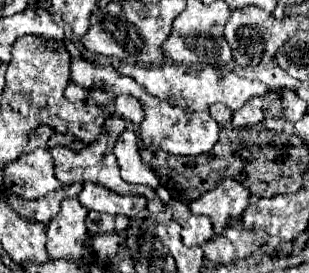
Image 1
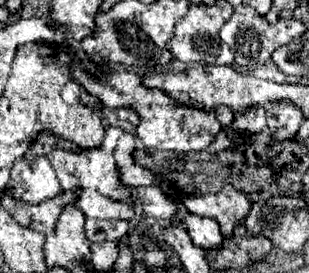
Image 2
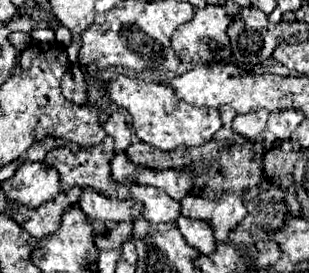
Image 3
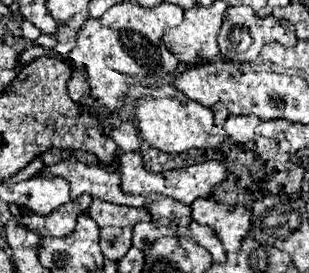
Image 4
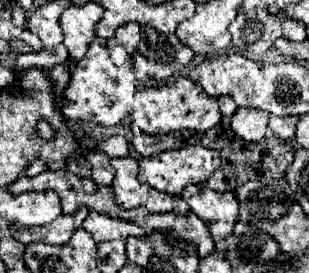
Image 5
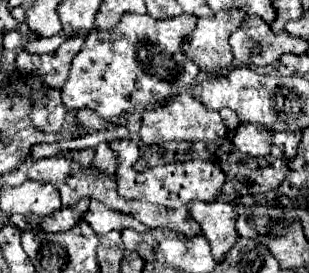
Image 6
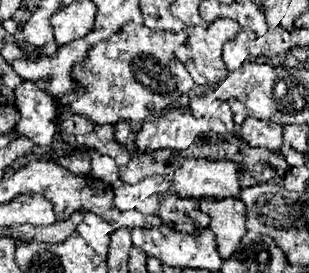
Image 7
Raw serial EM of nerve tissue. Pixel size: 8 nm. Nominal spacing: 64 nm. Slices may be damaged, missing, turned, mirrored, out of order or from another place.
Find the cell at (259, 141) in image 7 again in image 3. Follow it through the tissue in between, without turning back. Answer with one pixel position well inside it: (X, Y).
(252, 124)

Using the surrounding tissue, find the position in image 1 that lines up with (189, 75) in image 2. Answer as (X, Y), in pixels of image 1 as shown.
(188, 75)

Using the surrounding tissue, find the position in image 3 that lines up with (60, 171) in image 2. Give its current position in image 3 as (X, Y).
(60, 167)

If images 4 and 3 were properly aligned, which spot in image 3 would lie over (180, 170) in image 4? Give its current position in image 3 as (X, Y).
(170, 165)

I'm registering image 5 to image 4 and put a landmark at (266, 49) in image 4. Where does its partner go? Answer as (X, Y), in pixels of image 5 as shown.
(277, 41)

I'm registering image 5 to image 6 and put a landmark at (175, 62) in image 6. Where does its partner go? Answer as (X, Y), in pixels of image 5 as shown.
(174, 49)

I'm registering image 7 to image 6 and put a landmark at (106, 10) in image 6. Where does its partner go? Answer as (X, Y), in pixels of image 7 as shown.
(99, 19)

